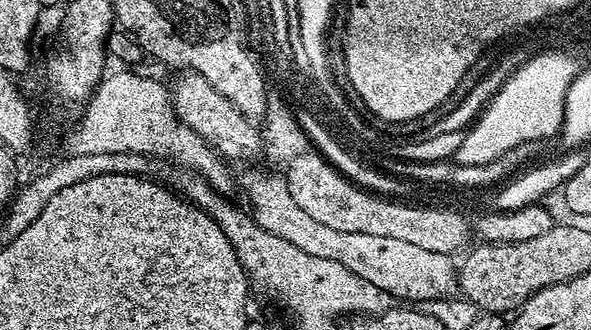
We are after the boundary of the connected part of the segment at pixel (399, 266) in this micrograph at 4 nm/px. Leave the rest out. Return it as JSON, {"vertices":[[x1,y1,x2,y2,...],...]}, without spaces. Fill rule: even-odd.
{"vertices":[[248,169,238,177,238,185,248,196,247,204,254,220,270,235,294,243,306,255,318,255,322,259,334,259,354,271,354,275,382,287,392,298,405,297,408,303,442,301,449,296,448,289,455,290,458,285,458,269,453,258,438,251,425,251,414,247,414,243,405,243,403,239,386,239,386,235,362,235,350,231,334,231,326,223,317,223,311,215,306,215,288,190,287,176,278,177,274,173,263,173,260,169],[453,261,453,265,452,265]]}

